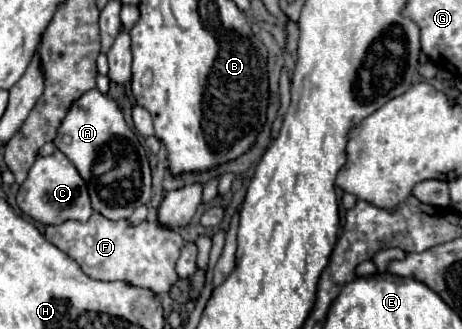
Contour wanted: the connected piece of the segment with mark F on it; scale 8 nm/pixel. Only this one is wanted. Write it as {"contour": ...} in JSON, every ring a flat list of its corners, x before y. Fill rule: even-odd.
{"contour":[[94,211,84,223,64,221,62,225,48,225,44,229,44,237,68,253,92,279,126,281,146,287,156,295,170,291,170,287,178,281,174,263,180,255,184,239,174,229,158,225,158,221,142,221,140,225,132,225,128,219,110,221]]}

